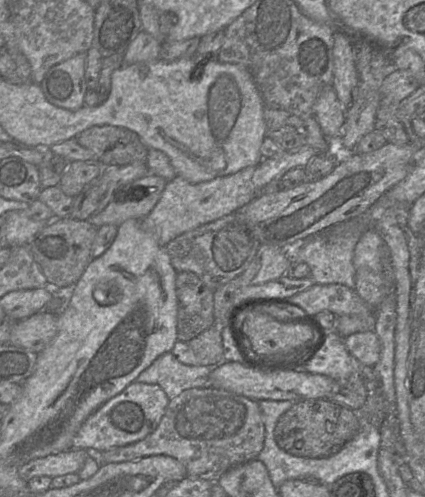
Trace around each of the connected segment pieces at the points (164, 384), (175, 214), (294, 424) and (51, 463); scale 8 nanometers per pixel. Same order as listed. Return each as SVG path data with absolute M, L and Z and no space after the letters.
M171 352L160 355L136 378L138 383L160 386L169 399L190 388L209 388L209 375L213 367L185 365Z
M254 166L246 167L235 174L196 184L177 175L167 182L158 203L150 214L140 220L142 227L153 233L160 245L166 247L179 235L236 212L259 193L252 182L255 169Z
M329 400L295 402L278 420L274 438L280 448L298 457L324 458L337 453L359 431L359 413Z
M69 449L57 454L33 459L19 467L20 477L28 481L38 476L51 478L78 473L89 457L89 451L85 449Z

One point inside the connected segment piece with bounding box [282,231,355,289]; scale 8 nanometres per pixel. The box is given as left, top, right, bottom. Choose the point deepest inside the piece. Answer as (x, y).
(330, 263)

